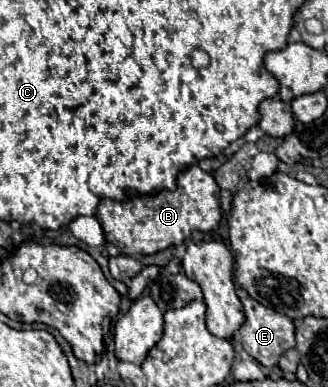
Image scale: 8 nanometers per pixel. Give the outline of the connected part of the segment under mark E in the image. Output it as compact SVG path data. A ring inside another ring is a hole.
M240 289L240 299L242 299L242 305L244 305L244 311L246 311L246 321L244 325L240 327L240 335L242 335L242 347L246 349L246 353L250 353L258 363L262 363L264 367L274 367L280 359L280 355L286 351L286 349L292 349L296 343L294 343L294 323L292 319L288 319L286 315L274 311L274 309L268 309L264 305L260 305L256 299L252 299L246 291Z

